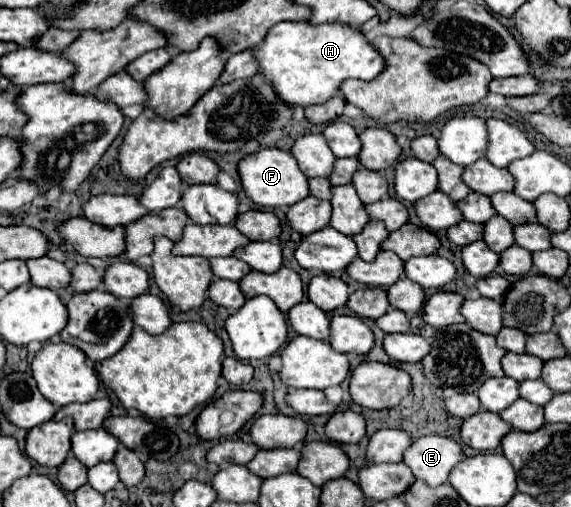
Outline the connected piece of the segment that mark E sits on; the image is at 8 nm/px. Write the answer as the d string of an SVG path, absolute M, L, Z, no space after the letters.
M429 434L429 436L421 436L417 438L409 448L407 454L403 456L403 462L413 470L415 478L425 480L429 486L441 486L449 480L451 470L463 460L463 448L459 442L455 442L449 436L439 436L439 434Z

